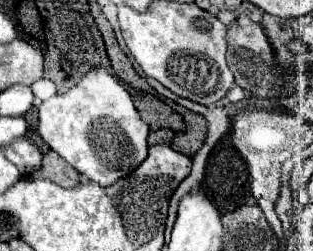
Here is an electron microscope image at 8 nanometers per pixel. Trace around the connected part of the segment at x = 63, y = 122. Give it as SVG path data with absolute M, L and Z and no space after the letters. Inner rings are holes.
M105 67L91 69L73 89L43 101L37 129L53 151L101 187L127 177L147 159L149 127L139 117L127 89Z

